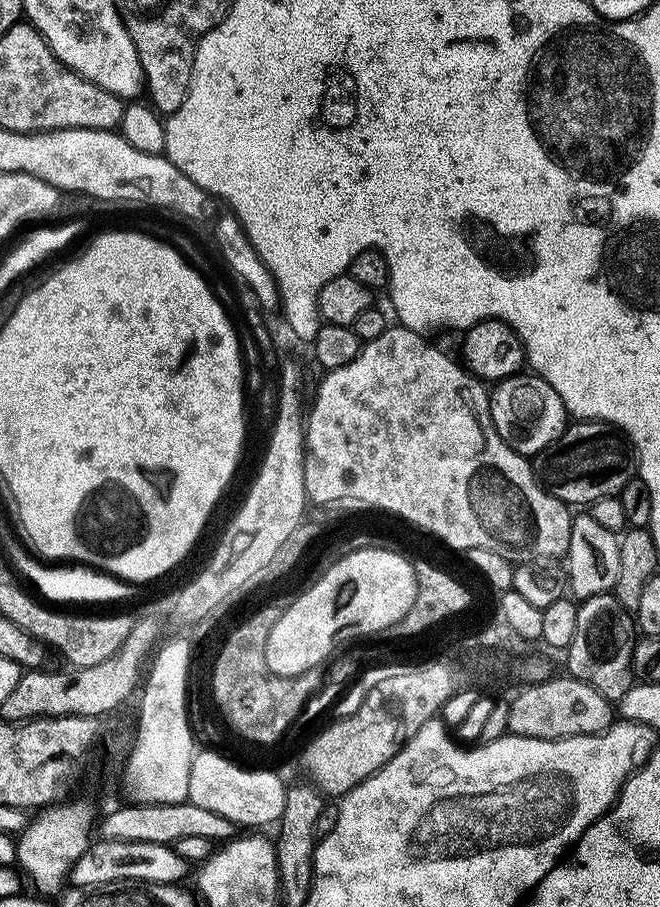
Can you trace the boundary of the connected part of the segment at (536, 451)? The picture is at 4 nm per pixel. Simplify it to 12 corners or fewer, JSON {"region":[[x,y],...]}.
{"region":[[543,377],[495,385],[495,435],[535,458],[570,426]]}

